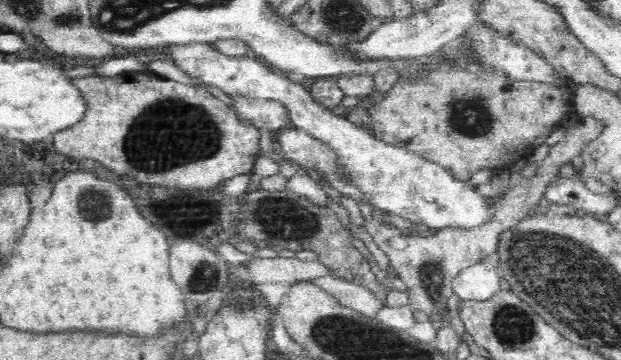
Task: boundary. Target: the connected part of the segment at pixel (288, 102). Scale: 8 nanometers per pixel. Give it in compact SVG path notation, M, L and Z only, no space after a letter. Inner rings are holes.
M191 43L189 46L175 45L168 47L163 53L164 57L175 61L177 67L181 67L187 75L201 79L203 83L215 85L228 95L244 95L245 97L258 97L259 99L271 99L281 102L288 111L291 125L307 134L329 144L329 148L335 152L335 162L341 172L347 172L347 177L352 184L358 187L369 204L382 209L387 215L407 219L415 225L425 223L431 229L442 230L445 228L471 229L482 226L491 221L493 202L487 203L485 196L477 192L477 186L468 181L457 179L450 171L447 171L438 163L427 161L423 157L415 155L412 151L377 139L376 136L349 121L344 115L332 110L314 100L307 88L284 76L271 72L269 66L258 59L245 59L244 56L229 57L218 53L208 43Z

